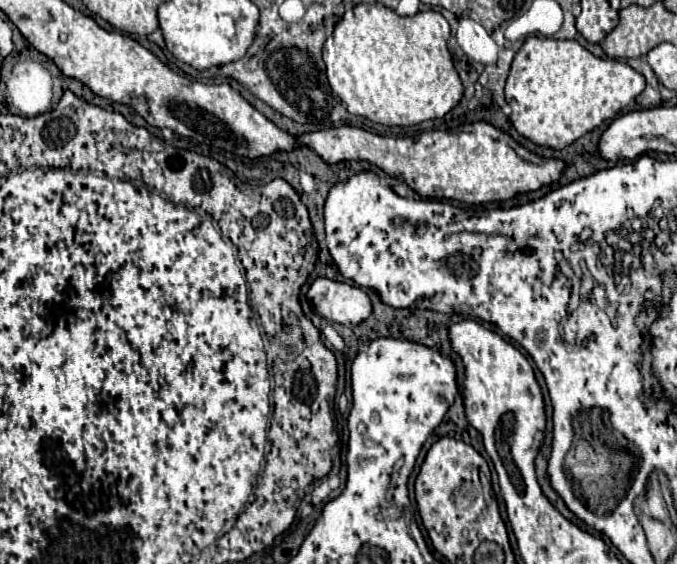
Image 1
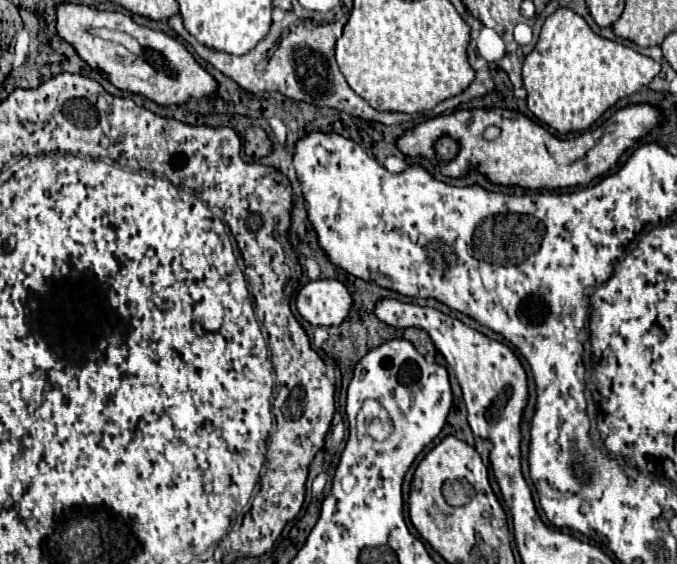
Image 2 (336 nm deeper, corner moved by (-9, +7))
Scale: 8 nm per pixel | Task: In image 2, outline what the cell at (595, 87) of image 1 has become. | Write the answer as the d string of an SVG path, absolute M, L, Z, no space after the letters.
M557 9L541 27L535 49L523 63L523 85L527 91L529 111L565 135L589 129L619 99L633 95L639 87L649 85L661 71L661 65L635 49L603 39L571 9Z

